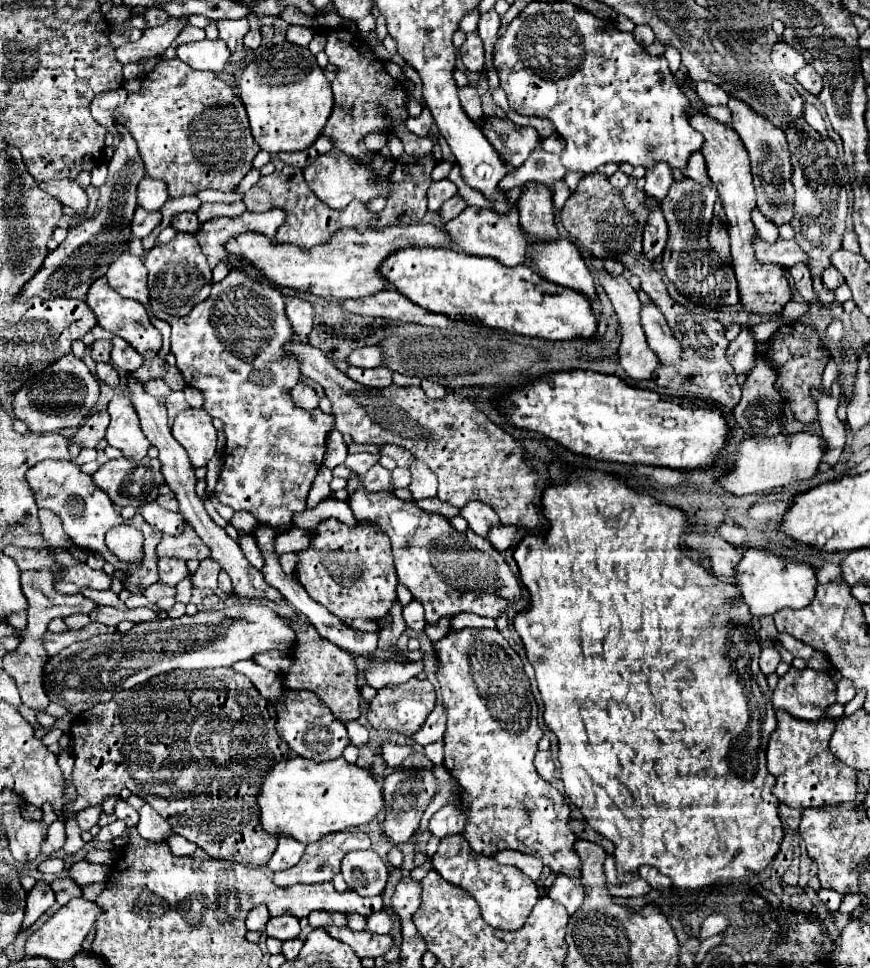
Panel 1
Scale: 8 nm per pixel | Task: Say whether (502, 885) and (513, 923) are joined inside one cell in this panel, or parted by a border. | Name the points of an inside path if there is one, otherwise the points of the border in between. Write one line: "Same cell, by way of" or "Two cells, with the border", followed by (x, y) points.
Same cell, by way of (511, 901)

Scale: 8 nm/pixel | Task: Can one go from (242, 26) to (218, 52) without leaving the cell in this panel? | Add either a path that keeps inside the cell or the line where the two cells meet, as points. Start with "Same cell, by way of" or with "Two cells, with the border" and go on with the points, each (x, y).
Two cells, with the border (219, 39), (223, 40), (229, 47), (230, 65), (240, 64), (248, 57)

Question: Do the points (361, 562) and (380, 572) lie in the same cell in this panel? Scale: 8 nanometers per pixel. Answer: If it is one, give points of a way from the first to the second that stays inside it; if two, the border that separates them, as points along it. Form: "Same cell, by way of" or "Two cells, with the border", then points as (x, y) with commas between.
Same cell, by way of (370, 566)

